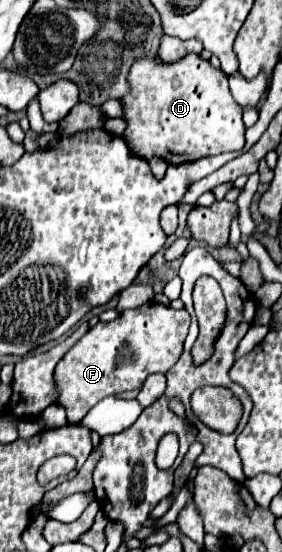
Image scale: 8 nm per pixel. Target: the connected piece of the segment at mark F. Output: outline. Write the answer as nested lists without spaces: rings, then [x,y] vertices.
[[[157,302],[123,310],[113,322],[95,324],[55,368],[59,404],[67,410],[67,422],[79,424],[91,406],[105,396],[141,388],[145,378],[153,372],[165,374],[179,360],[187,332],[189,314]]]

